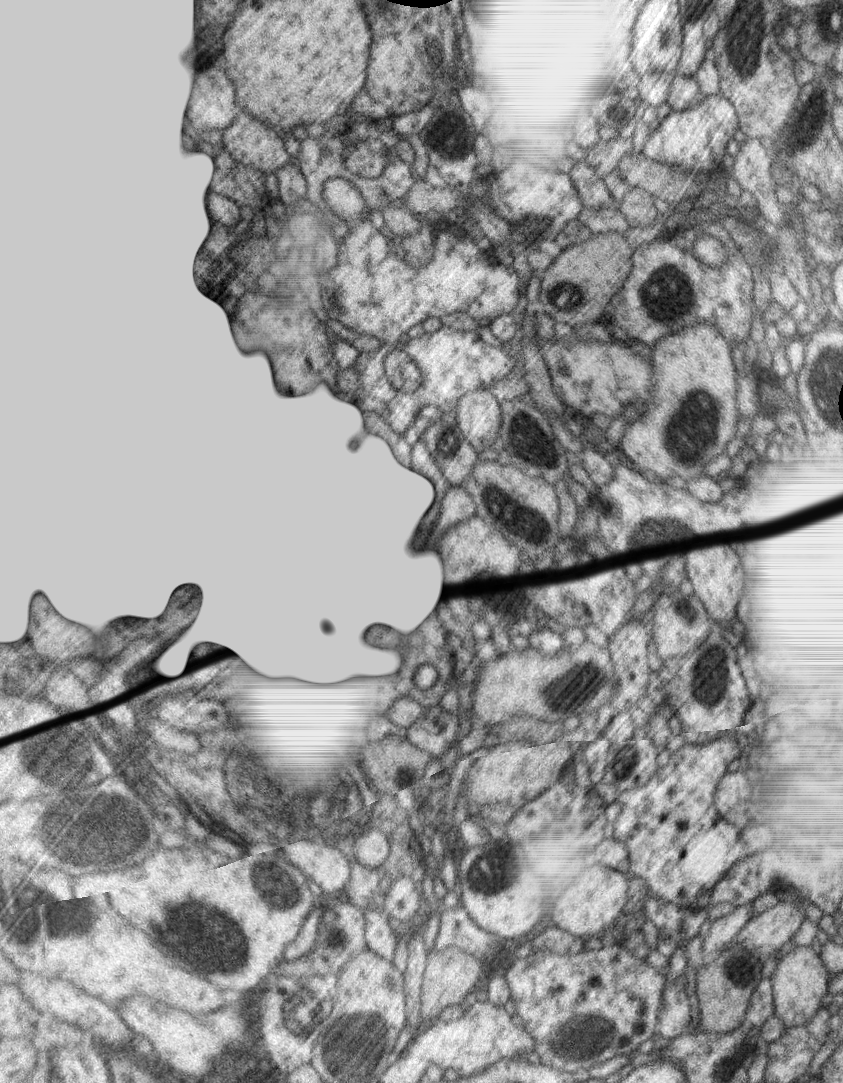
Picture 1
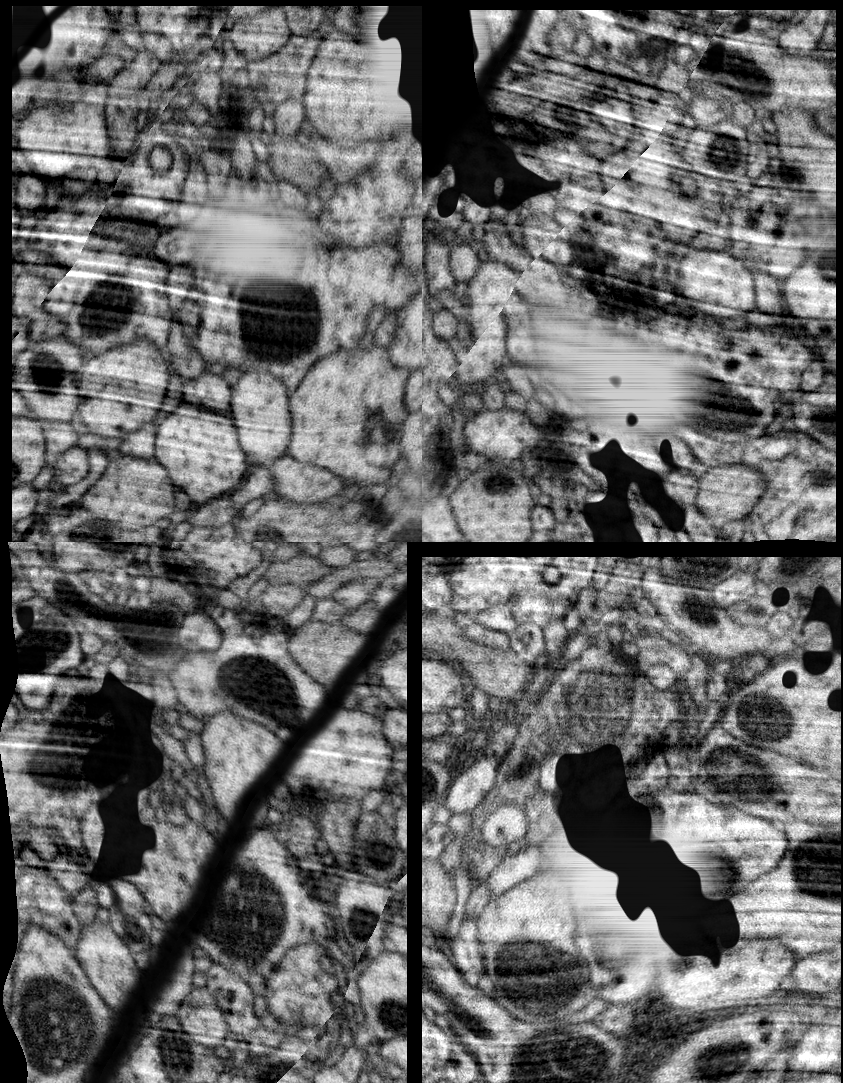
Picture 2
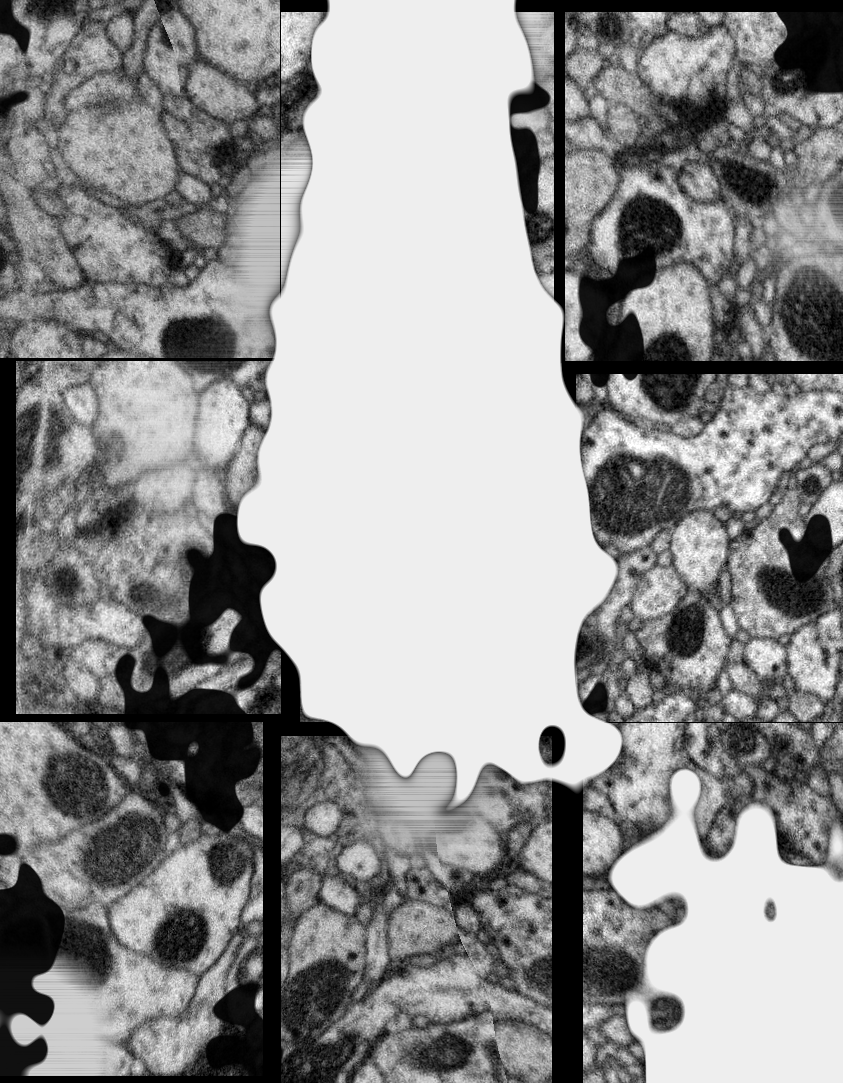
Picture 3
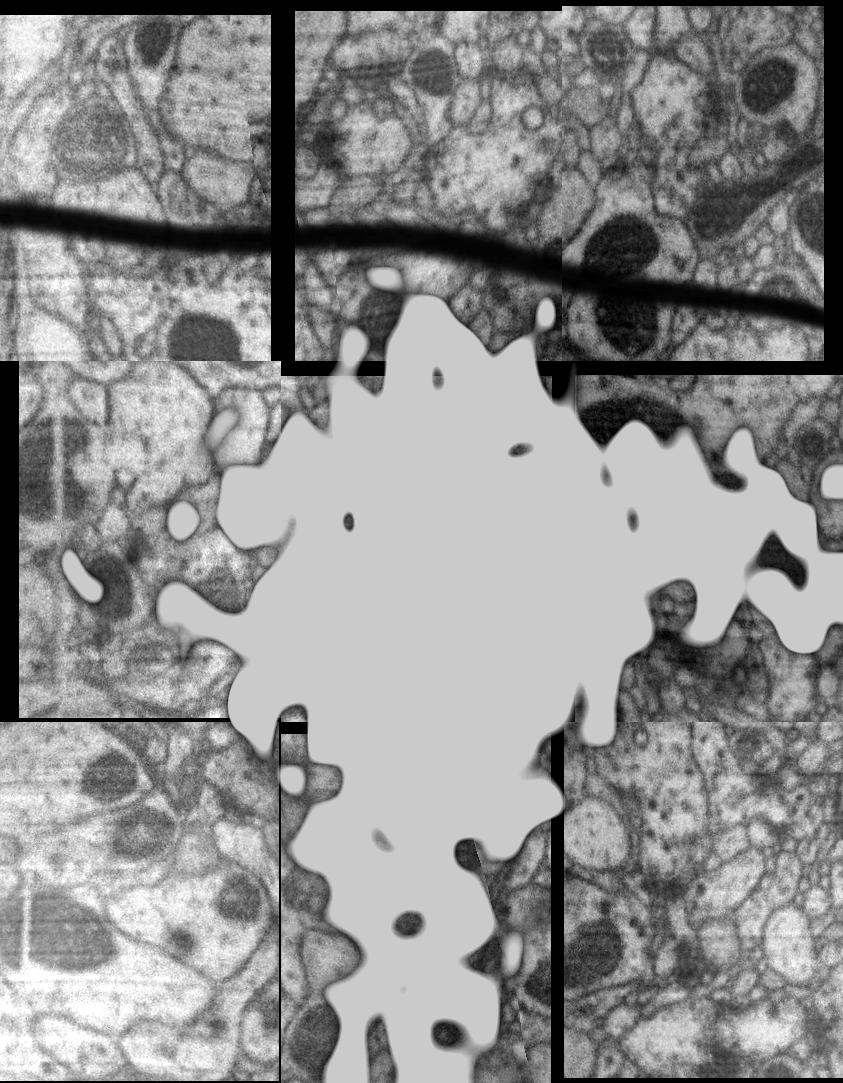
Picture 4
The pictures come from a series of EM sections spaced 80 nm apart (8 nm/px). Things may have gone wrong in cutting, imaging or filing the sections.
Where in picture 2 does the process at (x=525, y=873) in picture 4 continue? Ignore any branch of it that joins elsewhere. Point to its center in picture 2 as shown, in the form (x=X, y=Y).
(x=767, y=301)

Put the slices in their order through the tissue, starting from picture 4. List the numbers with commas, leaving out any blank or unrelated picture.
4, 2, 3, 1

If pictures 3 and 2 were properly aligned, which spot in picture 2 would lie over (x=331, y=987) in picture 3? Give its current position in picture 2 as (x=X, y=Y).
(x=512, y=973)

